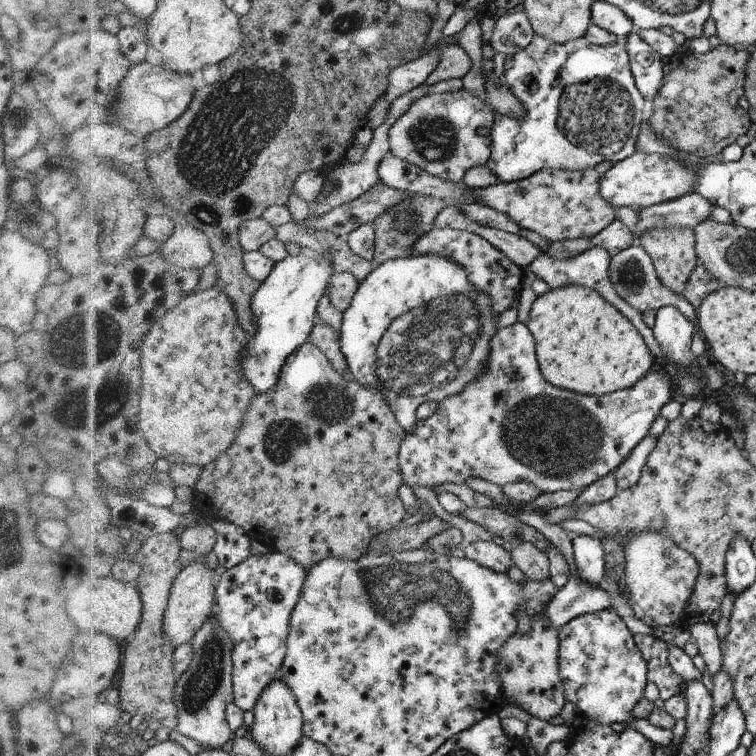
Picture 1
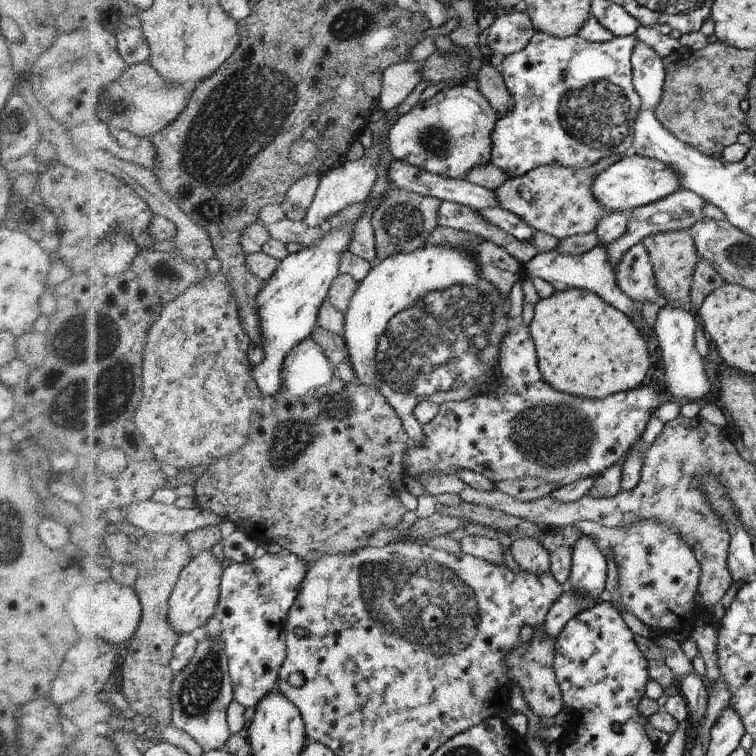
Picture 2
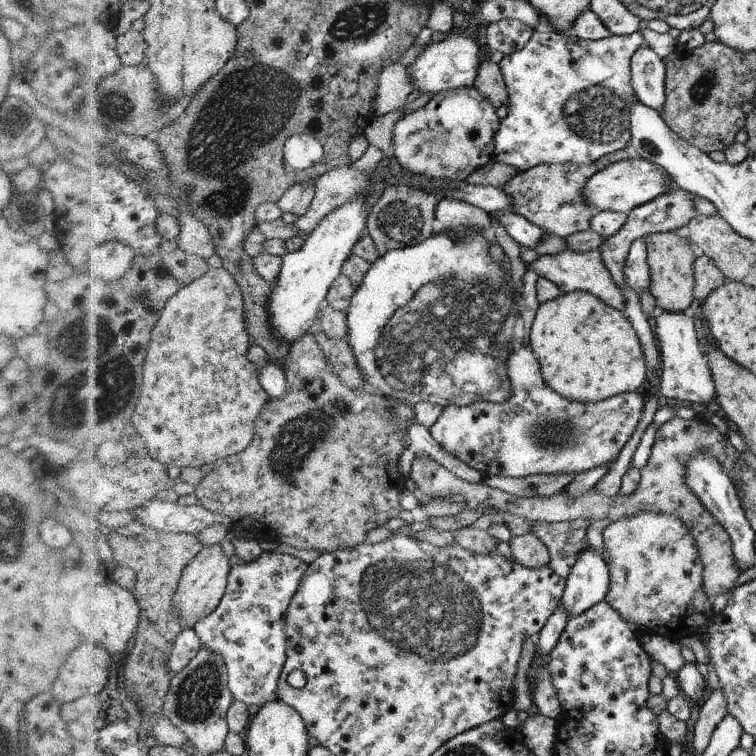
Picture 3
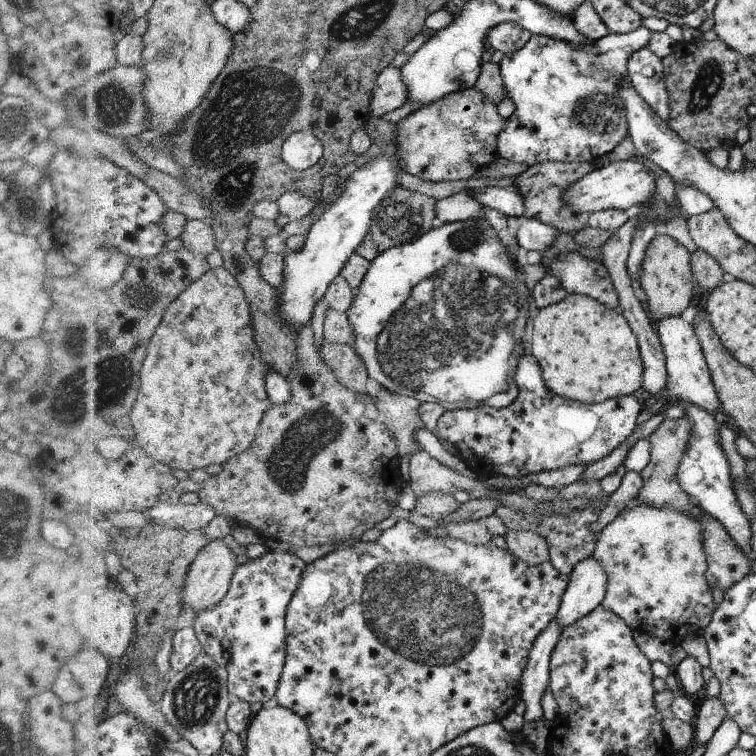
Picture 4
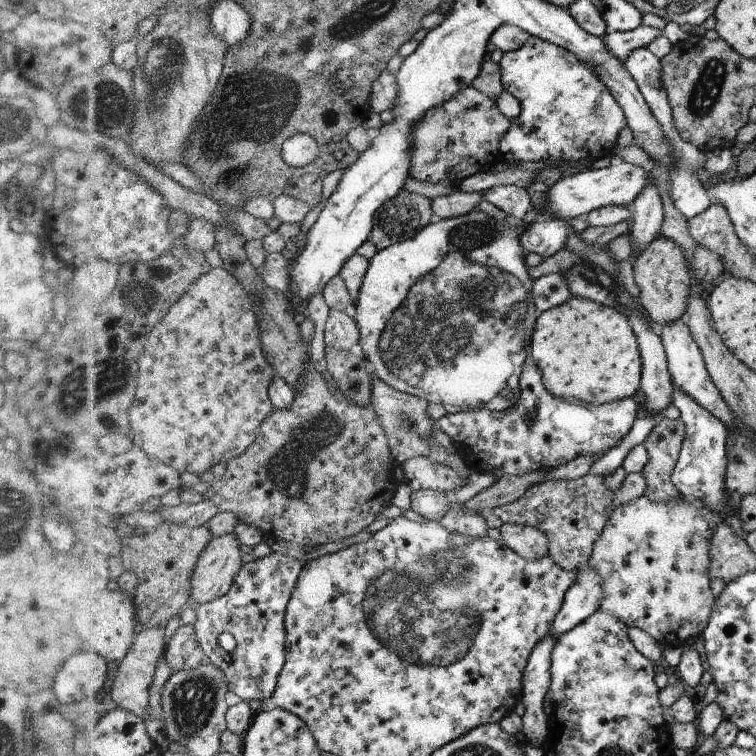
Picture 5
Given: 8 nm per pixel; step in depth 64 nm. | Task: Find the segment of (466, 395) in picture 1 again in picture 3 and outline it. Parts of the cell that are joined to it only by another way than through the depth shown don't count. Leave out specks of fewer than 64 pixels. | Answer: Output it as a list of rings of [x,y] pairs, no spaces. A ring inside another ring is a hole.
[[[522,336],[514,342],[514,355],[509,356],[507,374],[512,396],[504,404],[477,401],[470,405],[447,405],[436,423],[428,429],[437,443],[456,459],[482,474],[482,477],[504,476],[556,476],[556,474],[580,474],[592,468],[614,461],[628,442],[642,414],[645,402],[640,394],[623,393],[598,403],[572,401],[557,394],[545,384],[541,376],[541,364],[534,357],[532,348],[524,346]]]

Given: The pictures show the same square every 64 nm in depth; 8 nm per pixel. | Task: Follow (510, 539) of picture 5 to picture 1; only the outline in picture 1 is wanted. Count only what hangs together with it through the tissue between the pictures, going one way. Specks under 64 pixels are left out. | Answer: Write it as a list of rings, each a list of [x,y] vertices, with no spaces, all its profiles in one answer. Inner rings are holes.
[[[522,542],[510,553],[513,565],[522,570],[527,580],[544,582],[550,579],[547,554],[541,552],[531,542]]]

